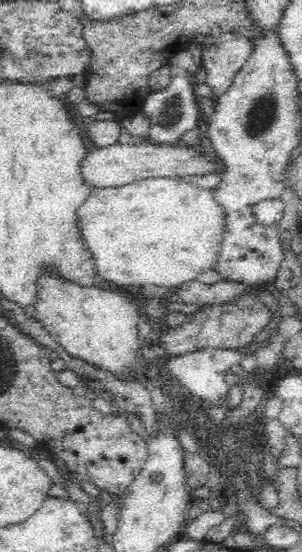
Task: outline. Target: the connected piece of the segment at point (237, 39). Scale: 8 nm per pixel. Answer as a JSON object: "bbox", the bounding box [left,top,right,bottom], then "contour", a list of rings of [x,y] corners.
{"bbox":[201,32,253,97],"contour":[[[229,32],[221,36],[207,36],[201,48],[201,68],[207,72],[205,84],[211,87],[215,97],[229,87],[235,73],[245,65],[253,51],[248,37]]]}

